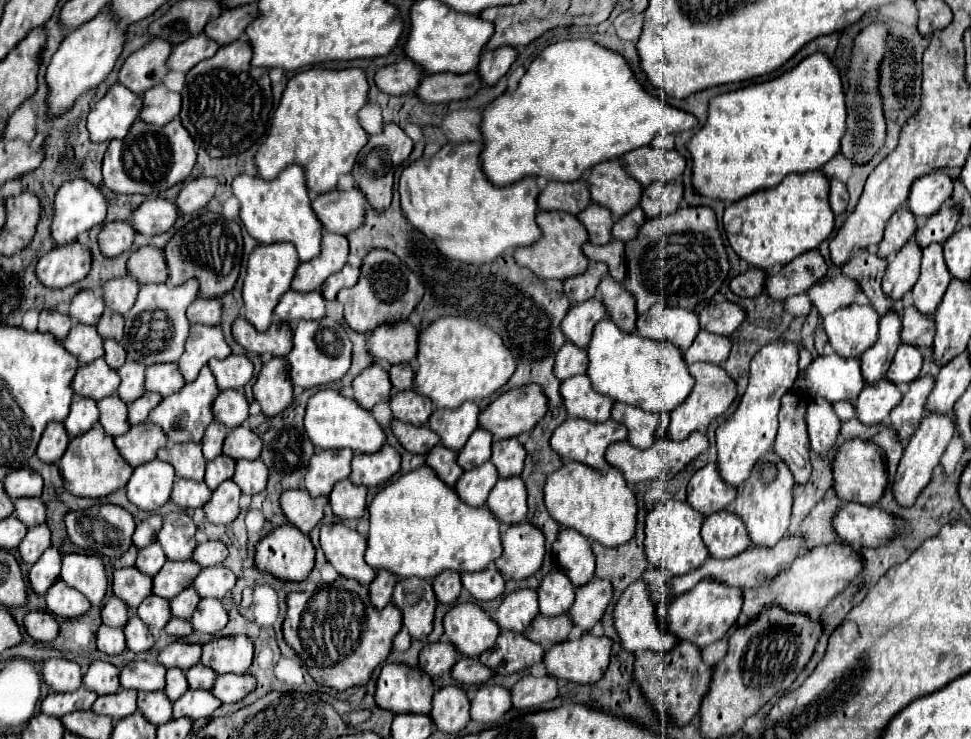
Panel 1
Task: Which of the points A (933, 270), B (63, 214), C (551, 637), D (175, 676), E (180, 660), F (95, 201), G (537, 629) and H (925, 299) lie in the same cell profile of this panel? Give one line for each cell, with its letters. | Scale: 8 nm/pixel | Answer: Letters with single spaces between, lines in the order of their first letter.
A H
B F
C G
D
E

